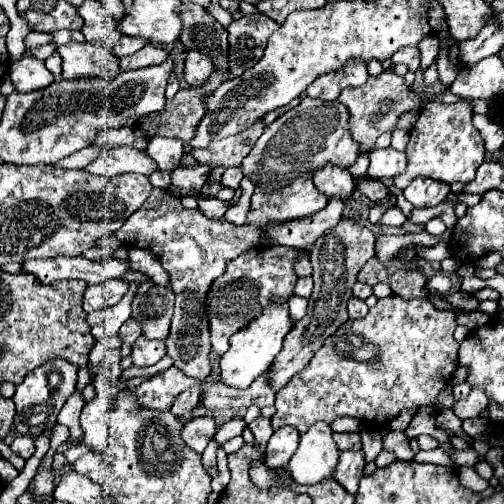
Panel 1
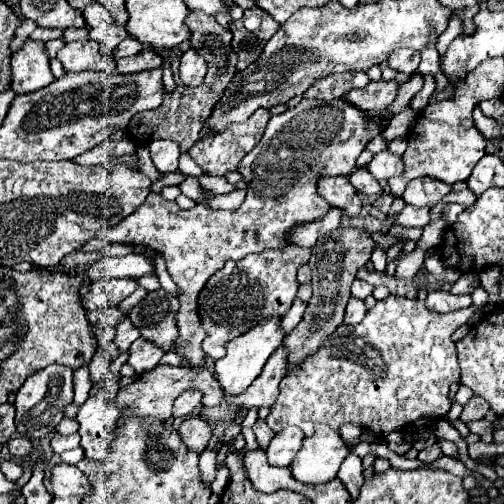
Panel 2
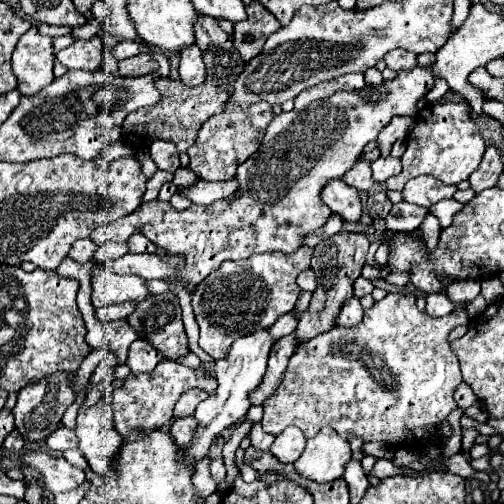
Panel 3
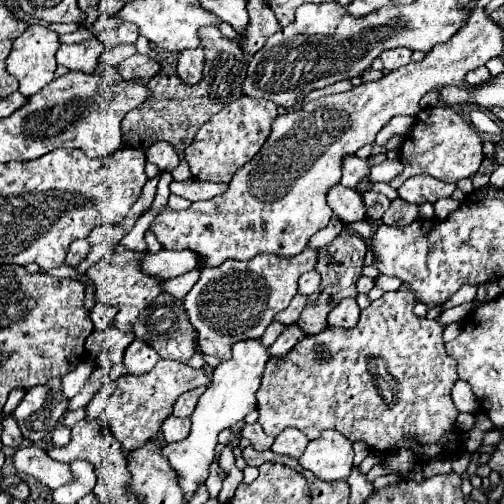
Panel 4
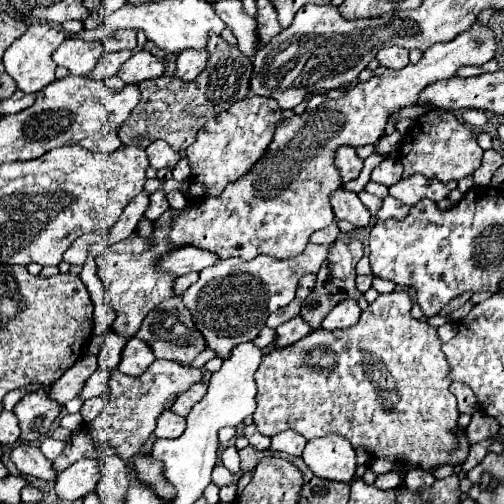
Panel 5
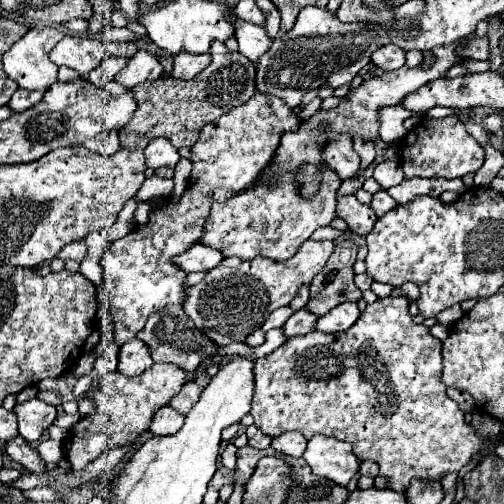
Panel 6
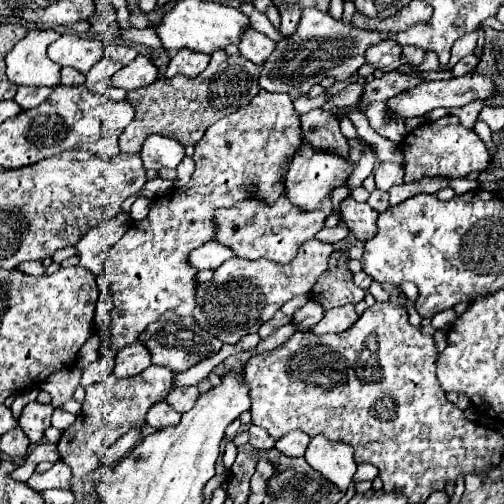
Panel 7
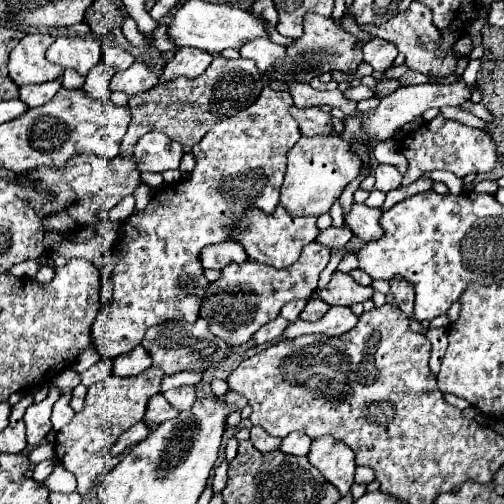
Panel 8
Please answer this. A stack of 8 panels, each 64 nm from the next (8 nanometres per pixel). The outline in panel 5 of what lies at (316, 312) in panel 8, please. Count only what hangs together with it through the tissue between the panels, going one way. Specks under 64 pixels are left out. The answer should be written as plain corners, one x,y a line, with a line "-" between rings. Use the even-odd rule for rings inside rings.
296,316
296,318
288,320
286,324
278,326
276,332
278,332
278,340
276,340
274,348
286,348
286,346
298,342
300,338
304,338
306,334
310,334
312,328
300,316

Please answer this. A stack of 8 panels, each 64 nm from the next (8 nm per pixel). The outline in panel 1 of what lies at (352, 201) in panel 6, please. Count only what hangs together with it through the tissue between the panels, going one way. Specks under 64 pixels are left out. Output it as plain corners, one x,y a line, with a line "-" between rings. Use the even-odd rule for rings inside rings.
326,164
324,168
316,170
312,176
316,188
326,196
342,196
344,200
352,200
354,180
346,168
336,168
336,164

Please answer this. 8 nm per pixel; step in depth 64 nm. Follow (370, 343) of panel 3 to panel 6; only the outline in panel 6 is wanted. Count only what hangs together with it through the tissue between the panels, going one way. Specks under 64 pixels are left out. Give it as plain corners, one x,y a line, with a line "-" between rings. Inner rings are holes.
402,294
396,296
388,296
388,298
378,298
374,304
368,304
366,310
362,312
362,316
358,318
358,322
338,334
322,334
318,330
304,334
304,336
296,336
286,340
278,350
274,350
272,354
258,358
256,366
254,366
254,378
256,378
256,392
254,392
254,404
252,404
252,416
254,416
254,424
268,436
280,436
286,430
298,430
302,432
306,438
312,438
316,434
322,436
334,436
338,440
350,442
354,448
354,454
360,460
372,460
380,466
380,474
386,476
390,480
388,488
394,488
396,492
406,492
406,488
410,486
412,478
430,478
430,480
442,480
442,474
460,470
462,466
466,466
472,456
482,448
484,442
488,442
490,438
478,438
476,430
464,422
464,412
458,408
458,404
454,400
448,398
446,394
446,386
440,380
440,372
442,372
442,342
438,338
434,338
430,334
430,328
426,328
424,324
414,324
412,316
408,312
410,300

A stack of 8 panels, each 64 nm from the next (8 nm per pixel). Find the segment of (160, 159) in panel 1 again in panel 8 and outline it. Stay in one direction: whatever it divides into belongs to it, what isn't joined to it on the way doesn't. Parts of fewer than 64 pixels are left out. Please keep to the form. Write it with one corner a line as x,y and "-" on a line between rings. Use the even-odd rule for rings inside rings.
156,130
142,136
134,148
134,158
138,160
138,168
142,172
164,172
178,168
182,156
182,144

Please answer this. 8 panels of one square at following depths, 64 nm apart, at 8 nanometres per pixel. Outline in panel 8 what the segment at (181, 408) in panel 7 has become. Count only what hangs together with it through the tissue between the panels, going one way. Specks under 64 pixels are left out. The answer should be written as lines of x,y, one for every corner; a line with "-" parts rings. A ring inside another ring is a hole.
182,386
164,392
164,398
176,408
176,410
188,410
196,402
196,388
194,386

